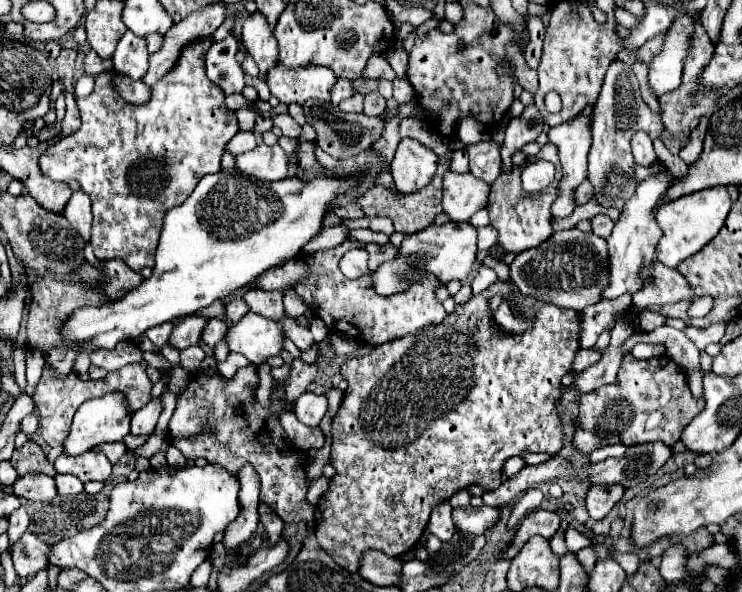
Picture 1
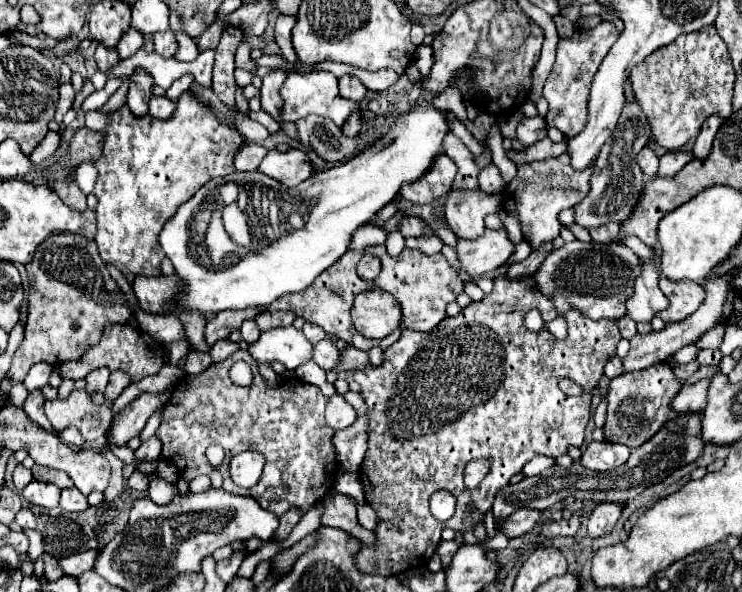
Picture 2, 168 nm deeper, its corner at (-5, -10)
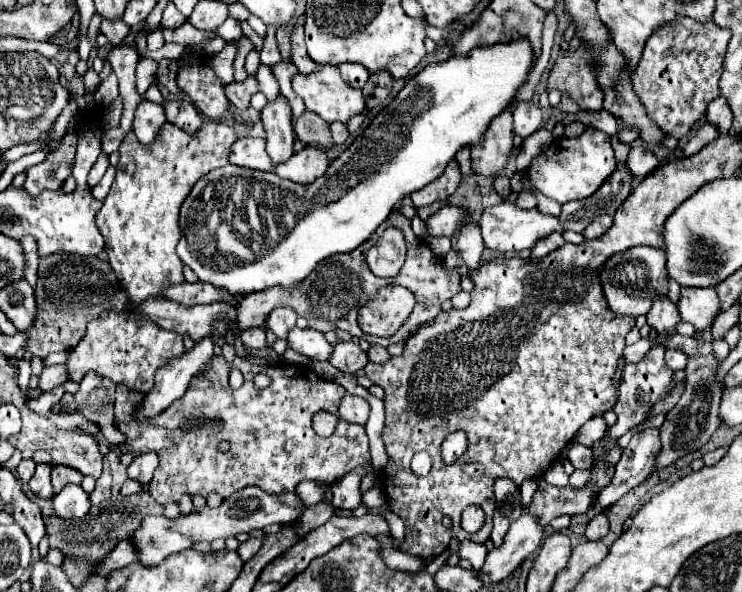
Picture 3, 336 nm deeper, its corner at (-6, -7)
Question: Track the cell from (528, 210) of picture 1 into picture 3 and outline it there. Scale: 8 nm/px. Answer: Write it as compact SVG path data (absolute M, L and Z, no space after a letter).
M586 127L586 131L576 139L556 139L540 157L534 159L528 175L532 185L546 197L556 199L558 203L566 203L572 199L586 199L596 193L596 189L600 189L600 185L614 173L614 169L616 159L610 145L610 135L594 127Z

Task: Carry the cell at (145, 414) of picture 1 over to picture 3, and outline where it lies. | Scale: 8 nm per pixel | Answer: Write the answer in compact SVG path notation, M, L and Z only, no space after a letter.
M144 453L140 457L134 457L132 465L128 467L128 477L138 481L142 487L148 487L148 483L152 481L152 473L158 465L158 457L156 453Z

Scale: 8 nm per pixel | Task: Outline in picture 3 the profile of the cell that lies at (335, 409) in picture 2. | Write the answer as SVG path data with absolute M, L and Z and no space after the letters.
M346 395L342 399L342 403L340 403L340 417L344 421L364 425L368 421L368 413L370 413L370 405L368 405L368 401L364 397Z

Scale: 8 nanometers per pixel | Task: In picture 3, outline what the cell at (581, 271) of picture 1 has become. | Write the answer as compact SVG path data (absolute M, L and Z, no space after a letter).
M632 247L624 253L616 253L600 271L604 295L614 313L622 315L646 315L652 301L668 295L668 273L666 273L666 253L656 247Z

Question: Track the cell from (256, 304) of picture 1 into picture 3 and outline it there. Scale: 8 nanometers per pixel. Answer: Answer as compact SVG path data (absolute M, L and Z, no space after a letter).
M280 307L280 309L274 309L268 319L266 319L266 327L272 329L276 333L278 339L286 339L288 337L288 331L296 325L296 311L290 309L290 307Z

